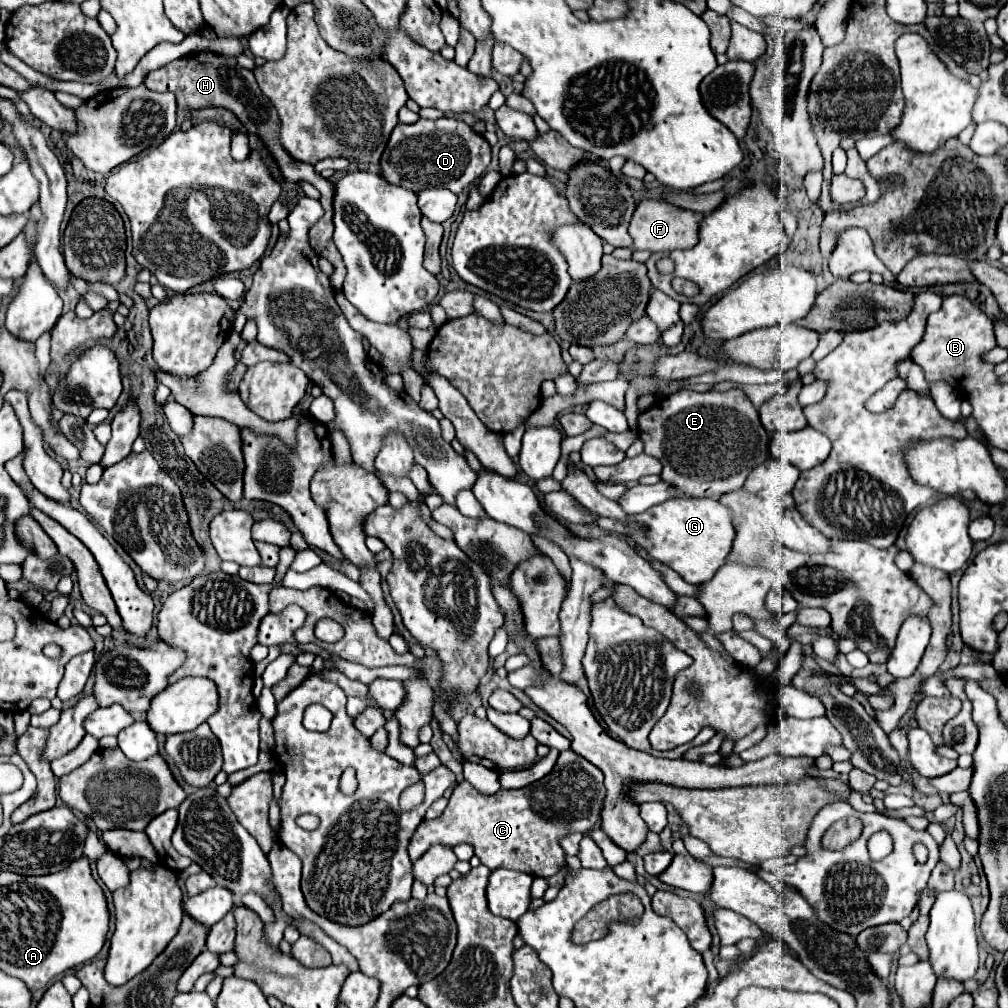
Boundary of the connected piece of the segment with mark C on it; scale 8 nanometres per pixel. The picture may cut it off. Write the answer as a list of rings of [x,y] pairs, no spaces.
[[[568,749],[560,753],[558,763],[546,777],[524,789],[500,789],[494,795],[484,795],[468,781],[462,781],[452,791],[446,811],[438,819],[418,825],[408,855],[416,861],[434,843],[444,847],[468,843],[474,847],[474,855],[492,871],[504,867],[534,877],[552,877],[566,865],[560,839],[570,833],[590,833],[600,823],[604,799],[606,787],[600,769]]]

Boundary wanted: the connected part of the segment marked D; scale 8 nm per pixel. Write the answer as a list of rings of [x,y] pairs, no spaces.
[[[442,117],[436,121],[420,119],[412,125],[398,123],[388,139],[388,145],[380,159],[382,177],[398,187],[406,187],[420,193],[430,187],[446,187],[452,193],[462,193],[462,189],[474,183],[490,165],[490,145],[488,141],[474,133],[464,121],[454,117]]]

